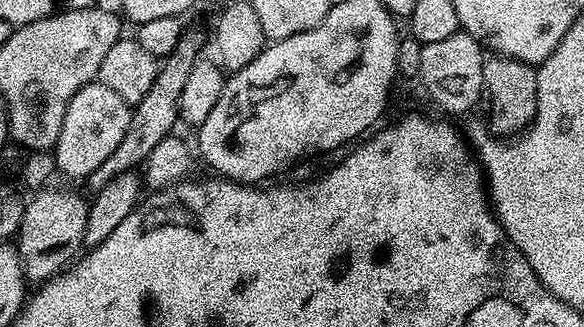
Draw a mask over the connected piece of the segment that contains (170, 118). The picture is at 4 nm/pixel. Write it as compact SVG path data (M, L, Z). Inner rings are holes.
M188 28L181 35L177 47L173 47L173 51L168 57L162 58L157 79L153 79L153 87L149 87L149 95L145 95L145 99L141 99L141 103L137 103L132 108L129 131L125 131L125 139L121 139L121 143L117 143L113 155L109 155L109 159L105 159L105 163L101 163L101 167L97 167L97 171L93 171L85 178L85 185L91 188L92 194L107 187L119 175L138 170L146 162L153 147L157 147L157 143L161 143L161 139L172 136L174 129L171 128L180 124L181 93L185 91L185 83L189 80L189 73L193 71L193 67L201 59L199 48L202 45L202 35L197 30Z

